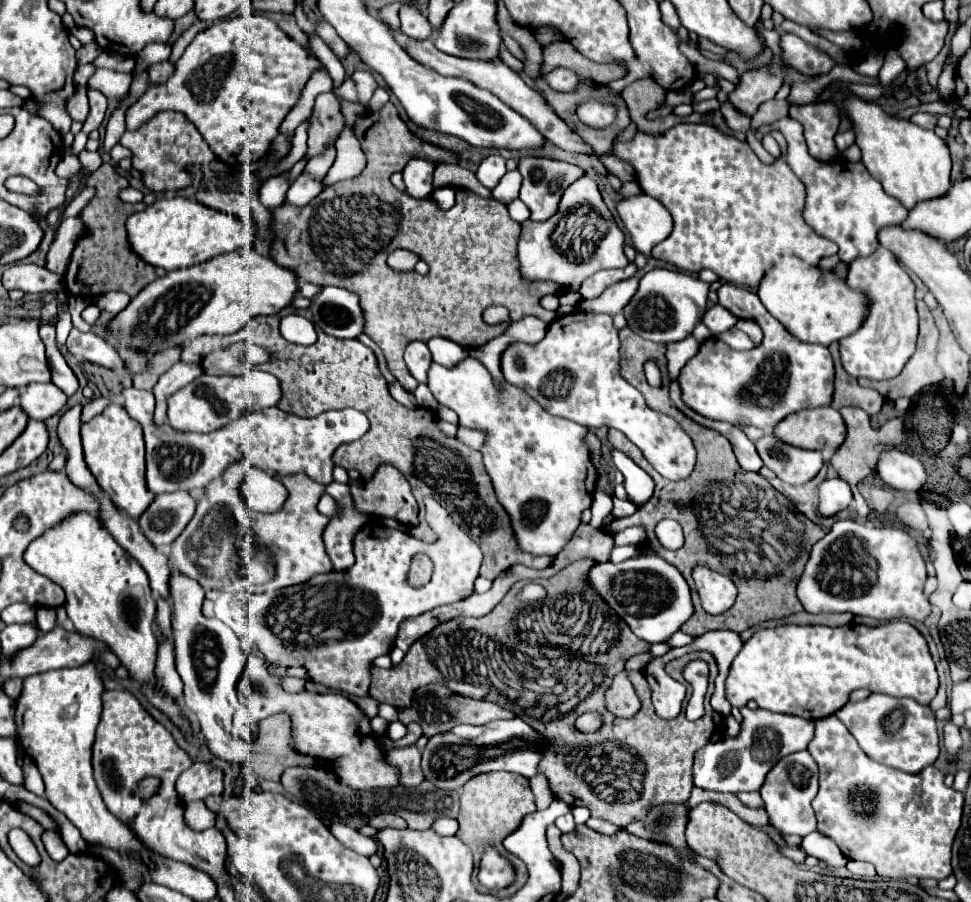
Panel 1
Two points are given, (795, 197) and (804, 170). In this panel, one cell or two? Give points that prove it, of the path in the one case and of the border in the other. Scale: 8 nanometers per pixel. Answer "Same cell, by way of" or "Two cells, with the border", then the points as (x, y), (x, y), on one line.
Two cells, with the border (786, 158), (795, 176), (805, 185), (806, 200), (802, 217), (805, 219), (806, 225), (809, 225), (810, 229), (813, 229), (815, 232)

